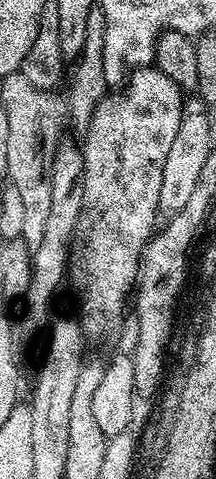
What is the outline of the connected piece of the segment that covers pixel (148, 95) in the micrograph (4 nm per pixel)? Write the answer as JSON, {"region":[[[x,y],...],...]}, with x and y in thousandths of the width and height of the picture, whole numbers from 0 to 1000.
{"region":[[[718,138],[634,144],[593,159],[583,171],[551,184],[556,190],[505,194],[468,207],[454,221],[435,228],[426,251],[407,255],[380,313],[389,319],[389,441],[370,449],[370,472],[352,486],[343,514],[324,524],[324,599],[352,605],[352,616],[370,622],[370,658],[361,672],[389,687],[394,701],[412,710],[463,708],[477,699],[500,699],[542,689],[579,666],[583,645],[574,639],[593,633],[593,614],[611,608],[630,582],[648,574],[648,553],[667,520],[685,511],[690,499],[704,497],[727,480],[722,449],[731,451],[731,395],[750,395],[750,344],[769,344],[769,328],[787,322],[787,303],[806,296],[806,284],[824,278],[824,261],[852,251],[861,225],[852,225],[856,192],[838,188],[833,177],[792,167],[787,161],[727,146]]]}

